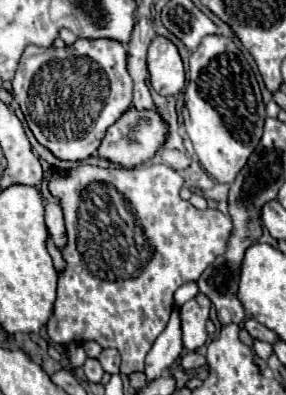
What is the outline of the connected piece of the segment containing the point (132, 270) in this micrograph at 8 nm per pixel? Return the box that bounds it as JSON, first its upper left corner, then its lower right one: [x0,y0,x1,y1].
[48,164,232,376]

